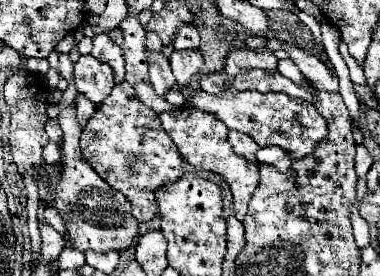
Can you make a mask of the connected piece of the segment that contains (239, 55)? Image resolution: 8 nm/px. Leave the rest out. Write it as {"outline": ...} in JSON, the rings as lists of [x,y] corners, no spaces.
{"outline":[[[243,43],[231,45],[227,59],[225,59],[225,73],[229,77],[235,77],[237,73],[243,73],[247,69],[263,69],[269,73],[277,73],[279,59],[273,53],[255,53]]]}

